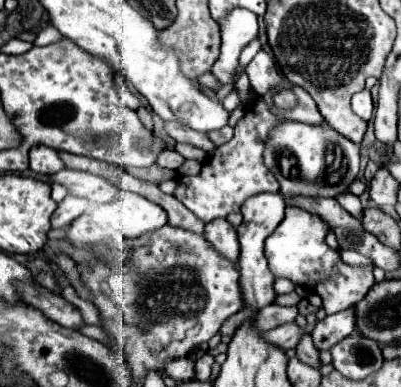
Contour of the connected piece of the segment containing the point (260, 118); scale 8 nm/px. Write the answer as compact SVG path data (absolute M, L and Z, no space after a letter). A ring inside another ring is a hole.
M257 99L247 107L247 115L239 125L235 127L235 135L231 141L221 145L211 155L207 163L203 163L203 169L195 177L179 177L179 187L175 191L175 197L191 209L201 221L213 221L217 217L227 217L229 213L239 211L243 201L247 197L253 197L257 193L277 193L279 185L277 179L265 169L261 157L265 147L265 137L269 137L269 125L277 125L277 121L283 121L281 117L273 115L269 107L263 103L263 99Z

